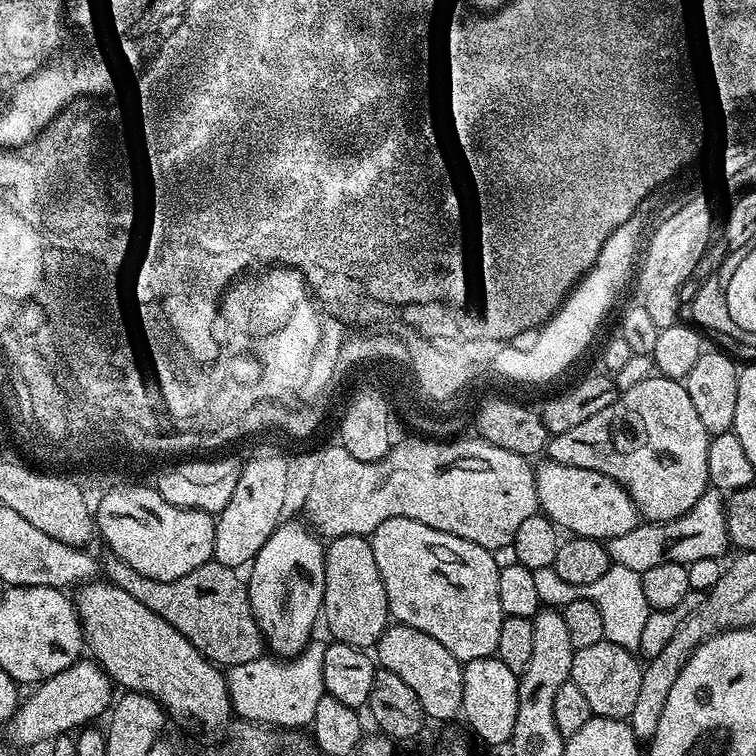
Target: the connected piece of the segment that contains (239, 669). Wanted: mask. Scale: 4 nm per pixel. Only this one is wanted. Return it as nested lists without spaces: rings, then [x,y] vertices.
[[[312,640],[297,656],[263,656],[251,662],[231,665],[225,673],[225,680],[233,713],[243,721],[282,730],[309,727],[313,722],[318,702],[326,694],[323,679],[326,648],[325,641]]]

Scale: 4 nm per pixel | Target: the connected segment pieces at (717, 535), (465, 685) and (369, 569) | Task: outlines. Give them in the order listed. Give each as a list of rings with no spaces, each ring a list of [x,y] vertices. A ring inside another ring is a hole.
[[[709,486],[702,498],[698,498],[698,502],[694,502],[694,506],[686,510],[686,514],[673,520],[641,522],[634,530],[607,541],[606,547],[612,564],[626,566],[626,570],[639,573],[654,566],[662,566],[662,562],[695,566],[699,560],[712,560],[730,548],[725,497],[719,489]]]
[[[499,656],[474,658],[464,664],[464,681],[462,682],[462,716],[468,719],[472,732],[488,744],[507,745],[514,734],[514,718],[518,714],[517,673],[506,666]]]
[[[367,536],[331,537],[324,549],[324,569],[322,620],[328,623],[331,639],[355,648],[371,649],[390,626],[386,586],[382,586],[382,574],[378,574],[371,539]]]

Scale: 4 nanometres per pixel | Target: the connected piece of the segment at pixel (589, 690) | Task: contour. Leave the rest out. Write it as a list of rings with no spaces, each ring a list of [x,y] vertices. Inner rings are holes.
[[[604,639],[594,646],[573,651],[570,682],[578,686],[578,690],[582,690],[586,702],[590,702],[593,716],[628,720],[634,710],[634,701],[638,699],[643,673],[641,661],[629,649],[614,646],[609,640]]]

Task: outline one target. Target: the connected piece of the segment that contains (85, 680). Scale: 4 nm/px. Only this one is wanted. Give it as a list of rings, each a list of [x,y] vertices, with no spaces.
[[[81,658],[76,663],[66,666],[62,674],[54,674],[54,678],[43,680],[29,692],[32,693],[29,694],[28,701],[25,704],[23,701],[17,707],[16,715],[6,728],[12,735],[11,743],[21,749],[28,748],[31,744],[40,744],[43,740],[51,742],[57,736],[72,734],[91,725],[100,715],[103,717],[109,711],[114,700],[112,681],[99,664],[88,658]]]

